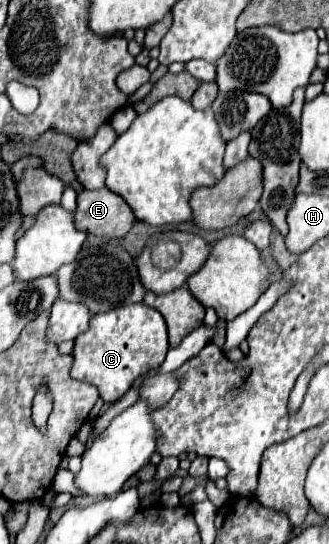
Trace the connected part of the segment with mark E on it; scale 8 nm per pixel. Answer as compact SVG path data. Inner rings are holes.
M108 188L82 190L78 194L76 224L80 230L106 238L122 238L134 222L136 218L124 198Z

